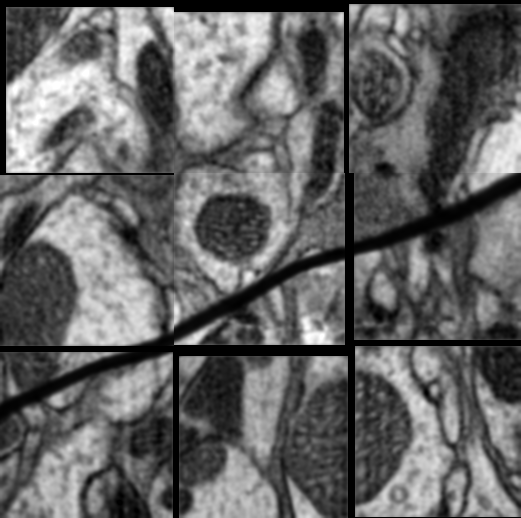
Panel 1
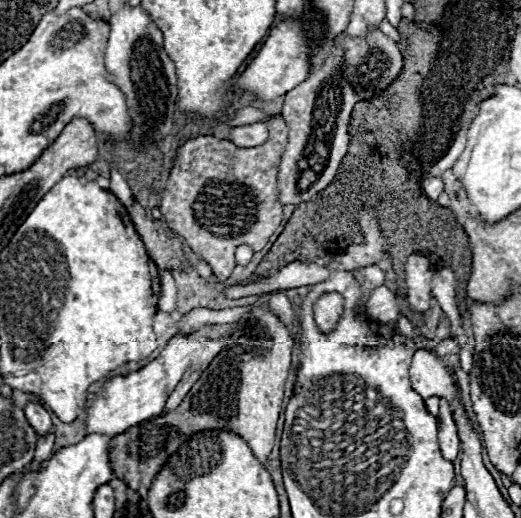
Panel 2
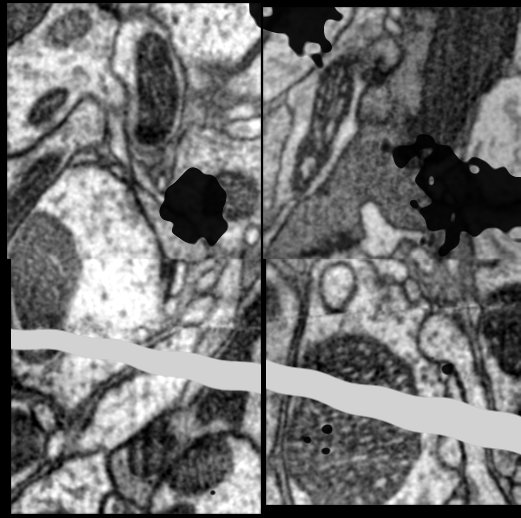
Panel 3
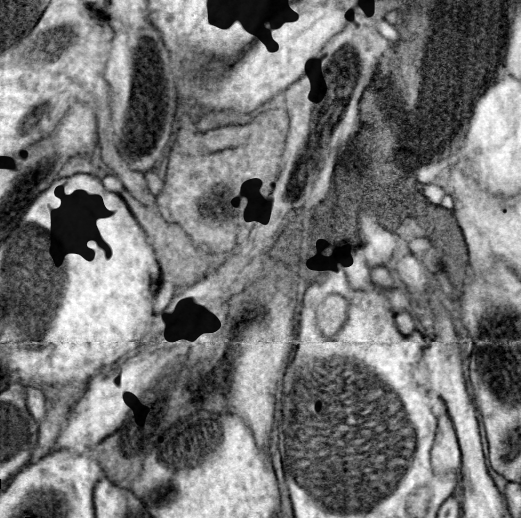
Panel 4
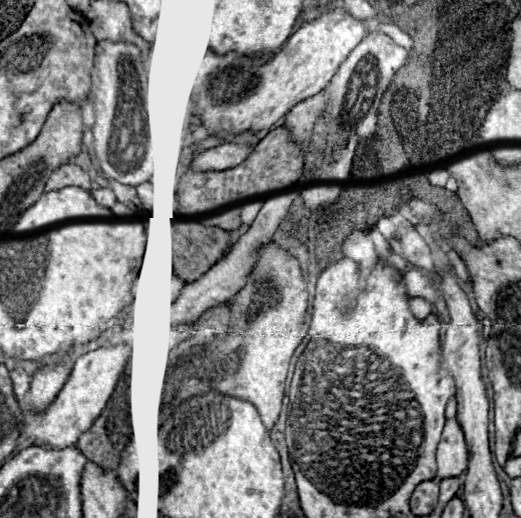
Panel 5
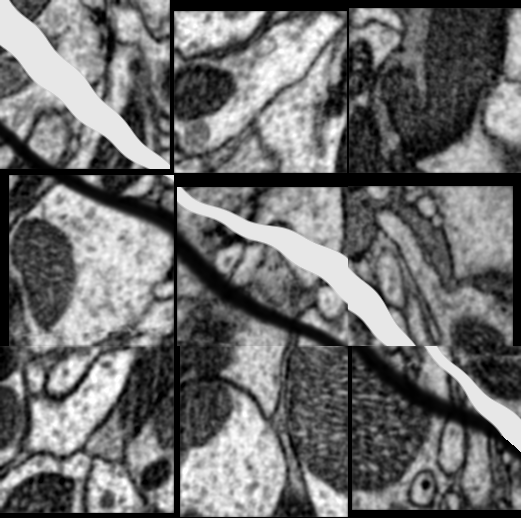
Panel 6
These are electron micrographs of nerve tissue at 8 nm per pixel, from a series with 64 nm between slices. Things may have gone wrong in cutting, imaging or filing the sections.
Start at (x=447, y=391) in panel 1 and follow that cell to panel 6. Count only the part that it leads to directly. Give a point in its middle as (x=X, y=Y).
(x=453, y=448)

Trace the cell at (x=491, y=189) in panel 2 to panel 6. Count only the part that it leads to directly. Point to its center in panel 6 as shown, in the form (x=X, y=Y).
(x=517, y=118)

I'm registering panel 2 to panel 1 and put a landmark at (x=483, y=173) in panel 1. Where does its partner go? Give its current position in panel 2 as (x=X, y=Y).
(x=468, y=157)

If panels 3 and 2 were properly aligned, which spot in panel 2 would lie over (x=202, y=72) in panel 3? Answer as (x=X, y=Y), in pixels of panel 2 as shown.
(x=195, y=73)

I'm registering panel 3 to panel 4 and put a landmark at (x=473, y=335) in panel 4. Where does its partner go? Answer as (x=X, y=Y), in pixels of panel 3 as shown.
(x=481, y=300)

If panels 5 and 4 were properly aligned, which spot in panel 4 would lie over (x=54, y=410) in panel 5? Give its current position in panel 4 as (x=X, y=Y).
(x=68, y=422)

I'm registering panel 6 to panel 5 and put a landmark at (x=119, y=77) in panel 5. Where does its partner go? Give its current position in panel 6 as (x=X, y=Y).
(x=129, y=76)

